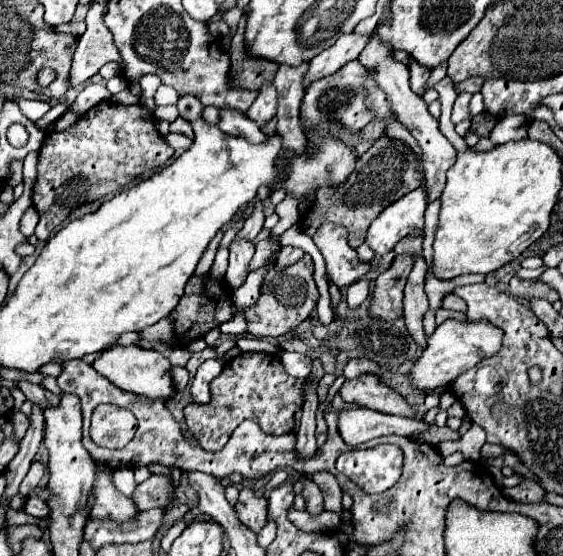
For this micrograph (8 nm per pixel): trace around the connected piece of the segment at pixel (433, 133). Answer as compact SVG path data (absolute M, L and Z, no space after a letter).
M378 32L372 34L370 42L366 44L366 48L360 52L358 60L370 68L370 72L374 74L376 78L376 84L382 88L382 92L386 94L388 102L390 102L390 108L392 112L396 114L396 118L400 120L400 124L416 138L420 150L422 150L422 166L424 166L424 174L426 174L426 188L428 188L428 198L430 202L438 200L442 190L444 190L444 184L446 184L446 172L448 168L456 162L456 150L454 146L448 142L448 138L440 132L438 128L438 120L430 116L428 112L428 106L426 102L414 94L410 90L410 76L408 76L408 66L402 64L402 62L396 62L394 60L394 50L388 42L384 42Z

